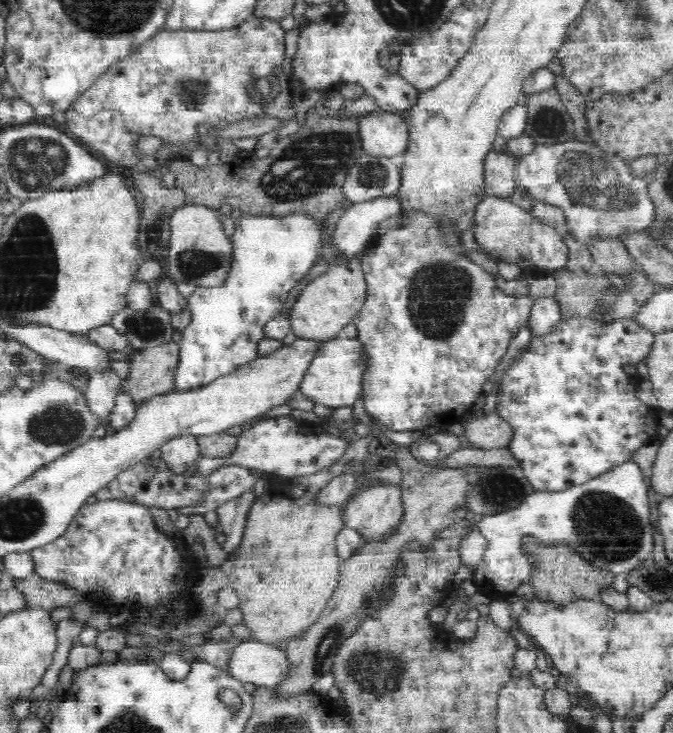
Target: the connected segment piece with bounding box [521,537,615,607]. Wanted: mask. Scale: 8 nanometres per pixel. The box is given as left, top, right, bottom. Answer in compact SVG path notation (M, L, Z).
M524 537L522 551L536 555L536 570L532 572L530 586L534 589L535 598L541 602L564 607L576 600L599 600L600 592L611 588L615 574L610 571L596 569L586 560L576 555L570 548L560 546L549 548L541 546L535 538Z

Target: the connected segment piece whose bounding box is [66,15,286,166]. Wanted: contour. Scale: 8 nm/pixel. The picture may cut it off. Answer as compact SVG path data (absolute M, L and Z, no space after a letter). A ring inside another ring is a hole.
M253 15L229 29L177 31L162 30L143 42L130 56L112 63L66 110L66 126L82 142L86 142L94 155L116 166L138 164L136 144L140 138L156 136L164 146L180 148L178 158L188 158L198 146L198 126L226 128L240 120L259 117L268 102L250 98L244 90L244 80L254 76L268 76L284 60L284 31L278 21L260 19Z

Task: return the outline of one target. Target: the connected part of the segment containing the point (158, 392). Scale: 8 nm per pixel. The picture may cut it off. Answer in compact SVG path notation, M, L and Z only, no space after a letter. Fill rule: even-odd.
M174 341L160 344L155 348L139 350L132 356L130 362L130 374L121 384L121 392L126 393L136 407L152 398L166 395L170 391L175 391L175 373L179 364L180 348Z

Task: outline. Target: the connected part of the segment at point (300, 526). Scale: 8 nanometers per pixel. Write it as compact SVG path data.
M330 468L306 476L269 476L264 494L256 498L248 512L242 542L219 566L226 573L227 590L234 590L237 594L239 608L243 614L242 623L250 628L255 640L272 645L296 640L308 632L318 620L336 590L342 559L337 555L335 538L345 526L342 519L344 506L321 506L316 503L318 492L327 486L330 480Z

